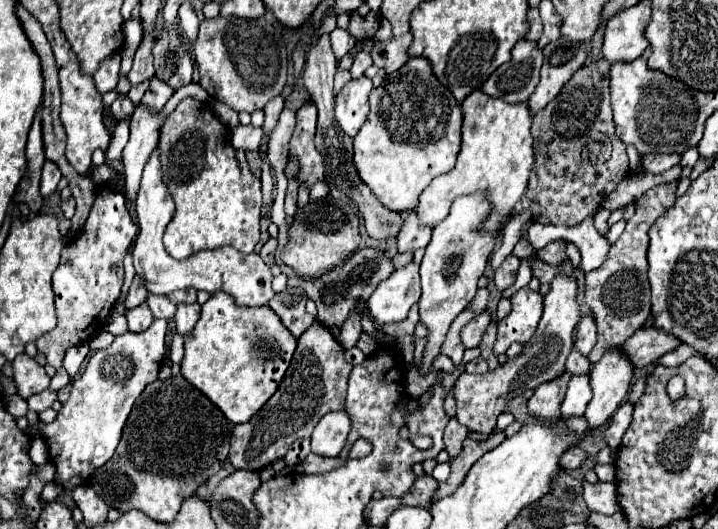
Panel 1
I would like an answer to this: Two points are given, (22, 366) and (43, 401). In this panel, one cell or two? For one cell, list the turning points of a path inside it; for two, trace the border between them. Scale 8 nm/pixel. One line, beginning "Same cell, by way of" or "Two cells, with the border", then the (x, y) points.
Two cells, with the border (27, 400), (29, 399), (29, 397), (37, 395), (37, 393), (42, 393), (43, 391), (50, 389)

